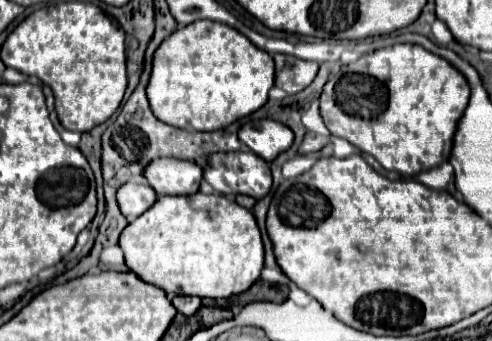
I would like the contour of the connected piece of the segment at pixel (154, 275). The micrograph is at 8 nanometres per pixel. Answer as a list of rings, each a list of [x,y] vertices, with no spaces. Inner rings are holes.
[[[218,194],[160,196],[150,210],[124,228],[120,248],[128,268],[144,282],[200,298],[240,294],[260,278],[264,268],[264,244],[254,214]]]

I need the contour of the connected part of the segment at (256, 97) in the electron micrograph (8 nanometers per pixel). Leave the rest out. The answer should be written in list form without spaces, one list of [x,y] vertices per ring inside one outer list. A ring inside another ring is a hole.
[[[198,20],[172,32],[154,52],[148,100],[158,120],[198,132],[214,132],[256,112],[274,86],[272,56],[256,48],[236,28],[212,20]]]

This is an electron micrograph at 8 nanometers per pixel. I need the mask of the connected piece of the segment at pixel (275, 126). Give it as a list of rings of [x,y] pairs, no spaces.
[[[270,118],[246,122],[240,128],[238,136],[254,154],[264,158],[266,162],[272,162],[278,154],[286,152],[294,142],[292,130],[288,130],[282,122]]]

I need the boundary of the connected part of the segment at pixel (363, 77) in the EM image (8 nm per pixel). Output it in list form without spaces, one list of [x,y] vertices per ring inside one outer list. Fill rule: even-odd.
[[[394,44],[360,56],[356,62],[334,70],[320,96],[320,112],[332,136],[340,136],[358,150],[372,154],[388,172],[416,176],[450,158],[454,132],[468,106],[468,100],[468,80],[462,72],[448,64],[448,60],[420,48],[418,44]]]

